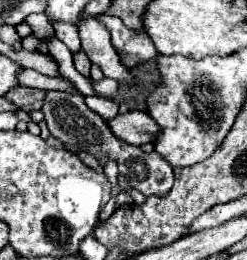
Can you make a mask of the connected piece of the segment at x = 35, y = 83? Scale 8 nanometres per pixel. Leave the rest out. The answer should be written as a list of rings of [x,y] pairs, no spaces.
[[[22,69],[18,73],[18,83],[26,85],[26,87],[36,87],[36,89],[62,89],[62,91],[74,91],[74,85],[70,85],[68,81],[62,79],[54,79],[54,77],[46,77],[38,71],[32,69]]]

